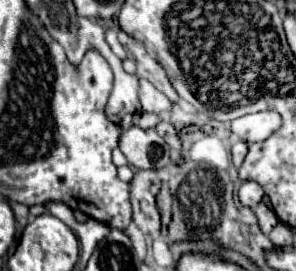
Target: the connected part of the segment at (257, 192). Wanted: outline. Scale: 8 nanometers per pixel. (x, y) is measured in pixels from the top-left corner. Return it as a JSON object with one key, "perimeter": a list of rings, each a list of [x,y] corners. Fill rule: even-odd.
{"perimeter":[[[243,182],[239,188],[239,200],[247,208],[255,208],[263,200],[263,190],[257,182]]]}

